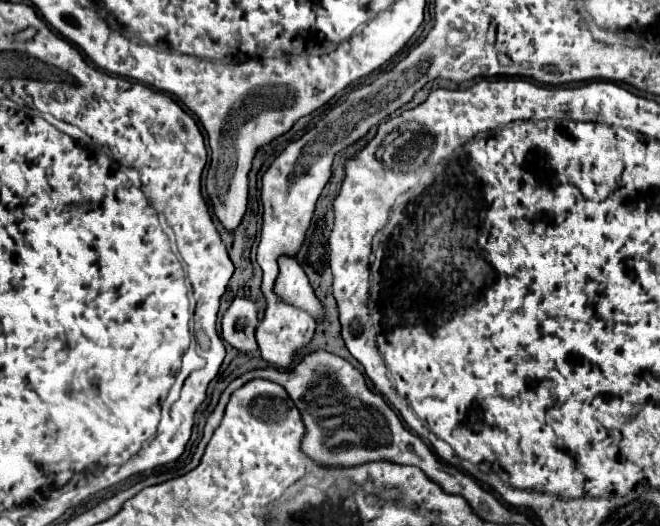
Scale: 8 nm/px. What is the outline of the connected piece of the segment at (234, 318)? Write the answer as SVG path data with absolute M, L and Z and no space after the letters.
M235 298L227 312L223 314L223 338L239 352L255 352L255 328L257 320L257 304L251 298Z

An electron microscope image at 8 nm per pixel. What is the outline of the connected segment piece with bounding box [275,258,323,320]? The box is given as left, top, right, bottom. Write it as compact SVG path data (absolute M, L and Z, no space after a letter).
M291 258L279 260L279 264L281 264L281 272L275 282L275 292L279 296L283 296L283 300L287 300L289 304L305 308L315 320L323 318L321 302L315 298L313 288L309 284L303 268Z

